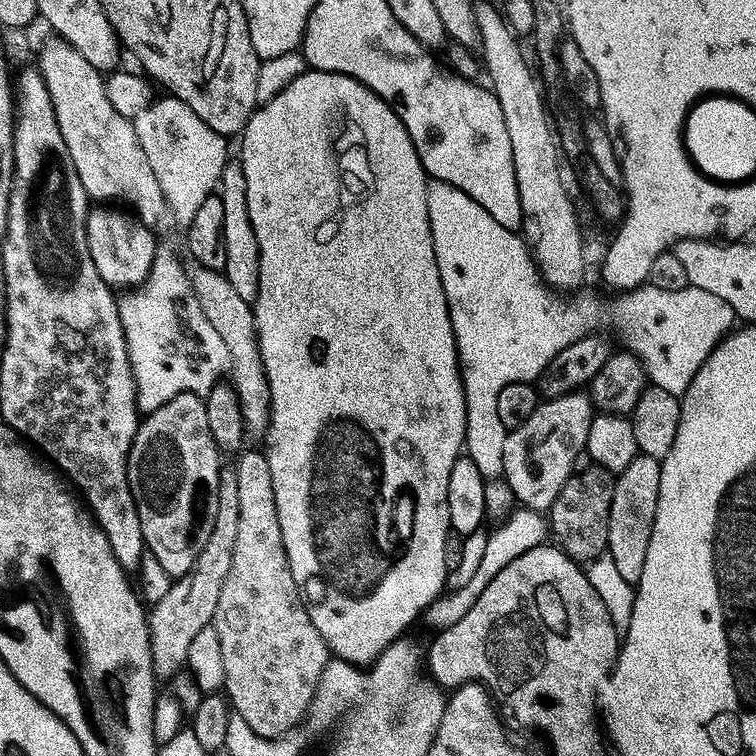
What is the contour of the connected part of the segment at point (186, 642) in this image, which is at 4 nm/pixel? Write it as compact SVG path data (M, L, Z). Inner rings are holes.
M224 466L218 482L218 511L214 514L214 526L210 538L200 547L194 558L194 566L184 576L177 576L169 593L160 598L149 611L149 636L151 638L151 664L159 679L168 680L186 665L190 645L195 635L209 627L215 619L218 597L226 574L230 574L230 562L234 559L234 542L238 539L238 478L235 467Z

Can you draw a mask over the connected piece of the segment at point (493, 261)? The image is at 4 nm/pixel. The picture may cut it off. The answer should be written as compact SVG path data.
M432 180L428 185L428 220L434 238L438 274L442 274L442 286L446 290L446 302L454 326L456 353L460 355L460 377L466 398L464 452L485 478L500 478L504 474L502 453L509 431L503 428L498 418L498 394L502 393L502 388L520 381L535 381L551 365L548 364L551 360L555 361L562 350L583 336L599 333L603 324L609 324L620 335L624 343L621 345L644 361L647 379L655 387L681 397L690 382L694 382L694 374L698 374L702 362L706 362L716 345L733 331L738 320L736 311L718 298L718 294L691 286L682 290L662 290L648 282L630 292L613 295L613 300L608 301L584 291L576 294L581 296L565 298L544 283L519 231L494 222L494 218L470 198L470 194L441 180Z

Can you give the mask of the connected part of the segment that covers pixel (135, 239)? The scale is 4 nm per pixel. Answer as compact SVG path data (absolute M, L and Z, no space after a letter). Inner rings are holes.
M96 206L88 213L87 238L90 258L94 258L98 274L102 274L104 281L113 289L131 290L143 284L152 275L154 258L158 251L156 236L157 233L147 228L140 221L140 217L131 211L121 210L116 206Z

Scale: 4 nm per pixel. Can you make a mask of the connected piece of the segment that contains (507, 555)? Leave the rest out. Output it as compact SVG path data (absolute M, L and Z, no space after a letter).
M513 507L495 526L497 526L496 529L488 532L482 562L479 563L478 570L475 571L470 584L457 589L450 600L445 599L443 602L437 602L428 607L426 621L428 620L432 630L454 626L454 622L458 622L458 618L462 618L466 614L466 610L470 610L470 606L474 606L474 602L478 602L478 594L482 594L482 590L486 590L486 586L490 586L490 578L494 578L494 574L498 574L498 570L502 570L502 566L510 566L510 562L514 562L514 558L518 558L518 554L543 544L546 540L545 517L539 512L532 511L531 508Z

